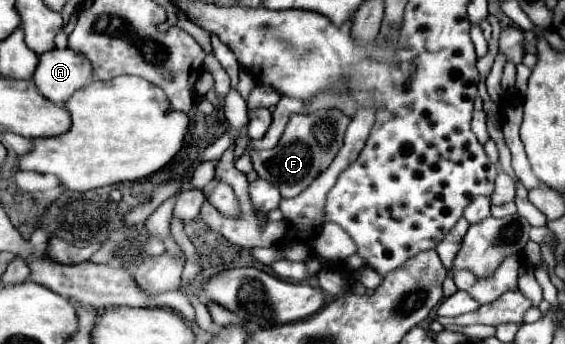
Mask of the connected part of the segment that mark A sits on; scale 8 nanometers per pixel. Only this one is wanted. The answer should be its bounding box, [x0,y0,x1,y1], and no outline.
[33,49,93,103]

